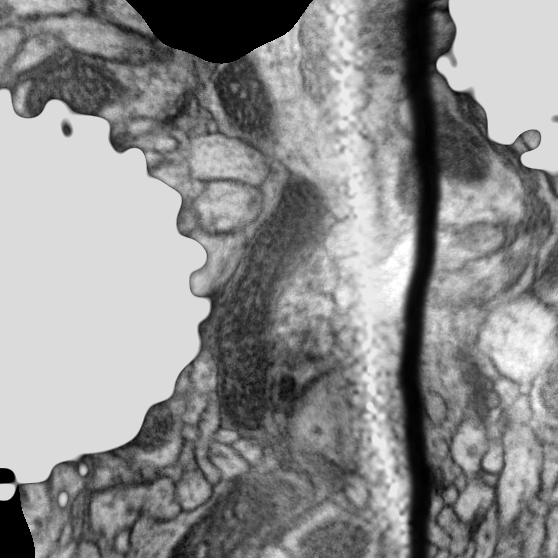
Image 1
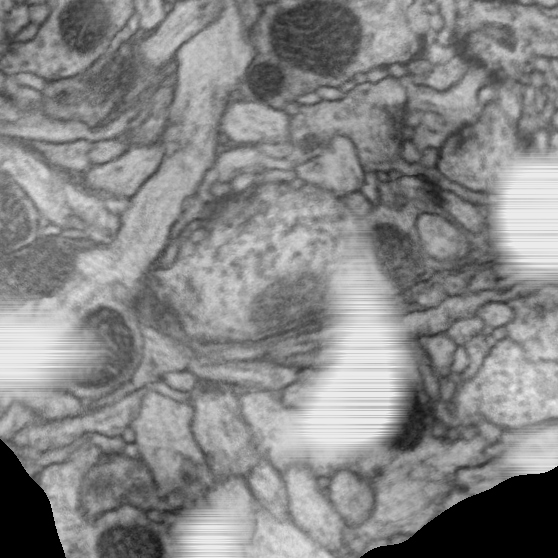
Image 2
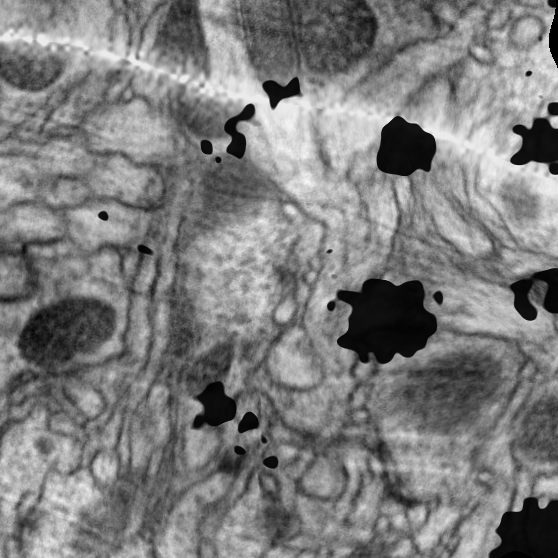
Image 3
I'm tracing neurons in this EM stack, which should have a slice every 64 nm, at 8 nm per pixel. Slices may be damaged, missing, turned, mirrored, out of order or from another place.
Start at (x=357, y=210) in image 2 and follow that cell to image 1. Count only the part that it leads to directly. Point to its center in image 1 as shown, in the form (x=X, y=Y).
(x=318, y=345)

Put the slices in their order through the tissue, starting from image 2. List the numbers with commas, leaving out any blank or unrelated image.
2, 3, 1

